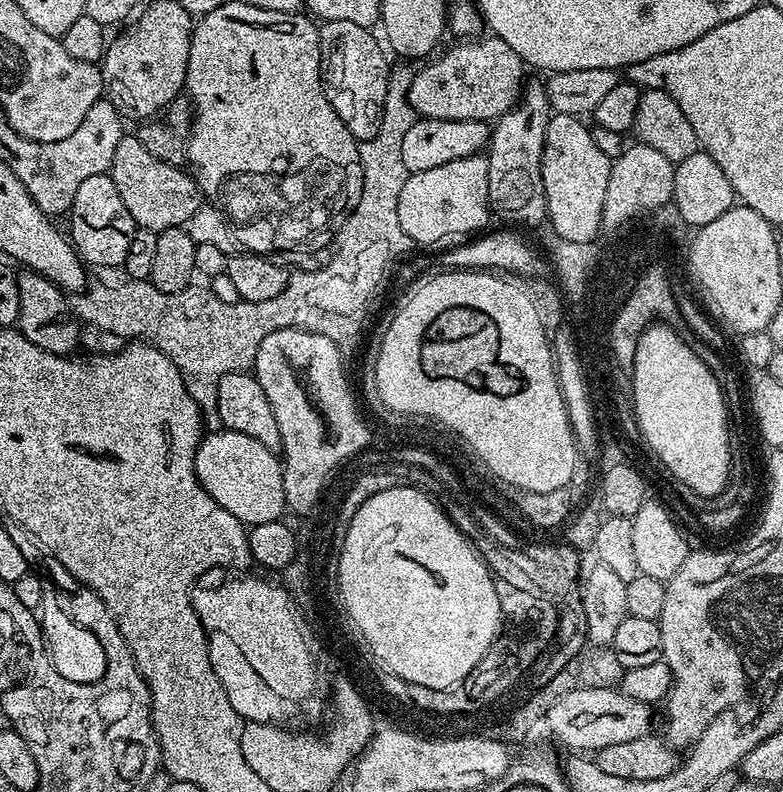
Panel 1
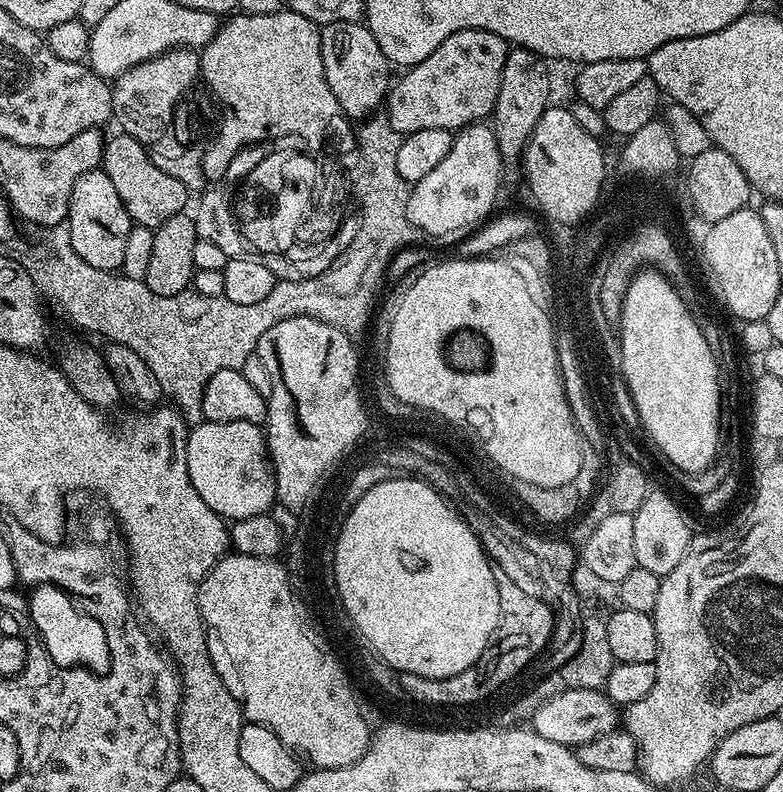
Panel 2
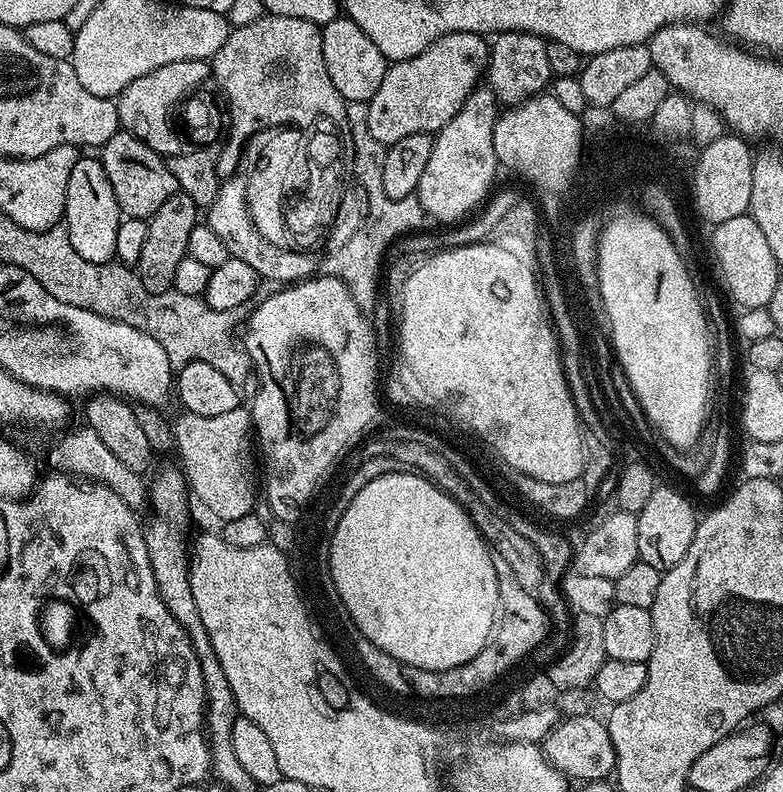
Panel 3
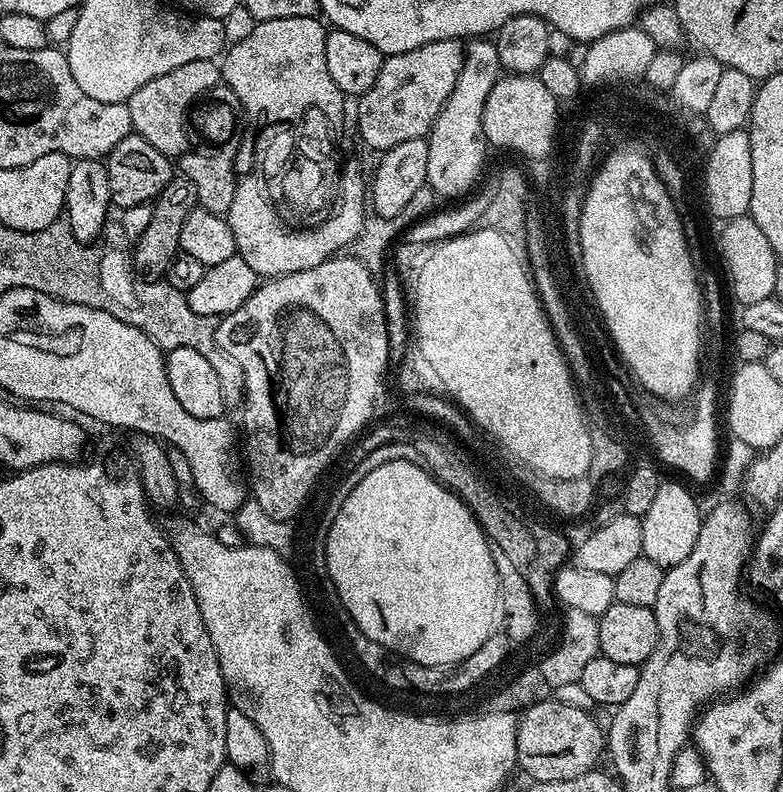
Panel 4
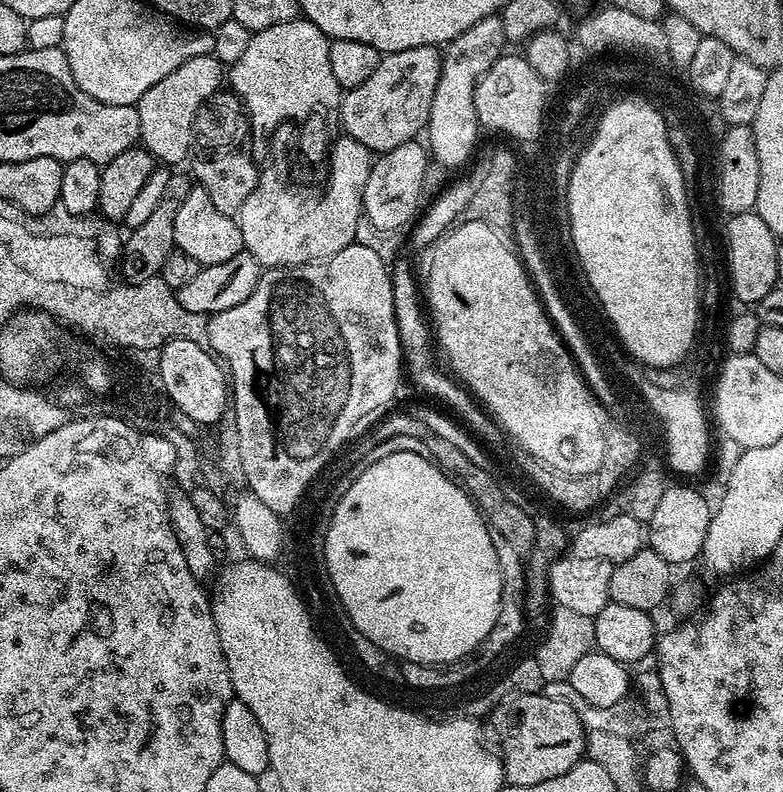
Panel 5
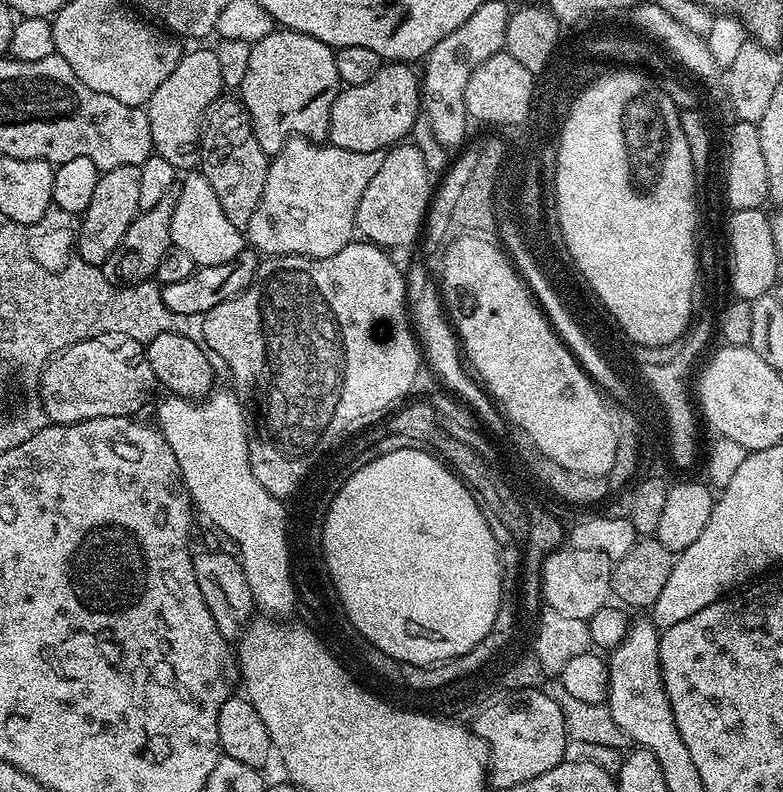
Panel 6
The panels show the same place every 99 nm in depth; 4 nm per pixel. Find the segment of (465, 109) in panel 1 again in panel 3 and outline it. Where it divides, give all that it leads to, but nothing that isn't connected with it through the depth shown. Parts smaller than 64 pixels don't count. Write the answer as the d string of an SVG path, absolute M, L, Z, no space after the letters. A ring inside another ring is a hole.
M455 32L454 34L446 34L442 38L438 38L430 46L426 46L426 50L422 50L422 54L418 54L414 58L406 58L405 60L389 63L386 74L382 78L382 86L378 86L378 90L374 90L374 98L367 101L368 129L370 130L370 134L374 134L374 138L378 138L378 142L382 142L387 146L398 142L402 138L410 138L410 134L418 134L419 132L435 134L439 132L442 126L446 126L446 122L450 122L450 118L454 118L454 114L458 114L458 110L462 110L466 98L470 98L470 94L481 83L482 77L485 75L488 67L489 47L489 41L479 32Z

